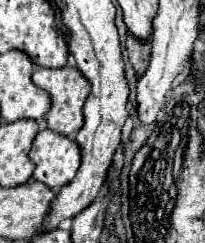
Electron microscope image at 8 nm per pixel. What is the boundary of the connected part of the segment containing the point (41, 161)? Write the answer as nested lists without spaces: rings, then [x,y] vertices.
[[[48,128],[36,134],[28,158],[36,166],[32,178],[52,190],[68,184],[80,168],[80,150],[76,142]]]

